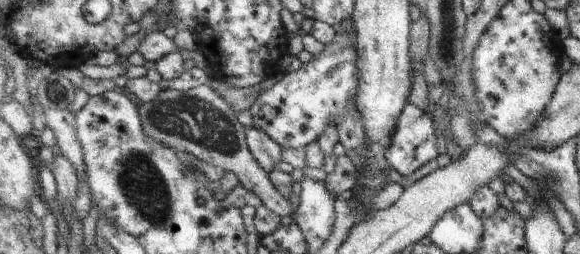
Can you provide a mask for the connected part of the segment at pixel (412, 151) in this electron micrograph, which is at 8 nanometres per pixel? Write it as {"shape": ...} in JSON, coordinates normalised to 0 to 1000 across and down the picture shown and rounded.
{"shape":[[[710,417],[686,457],[672,591],[666,606],[672,654],[693,697],[755,622],[752,504],[738,449]]]}

